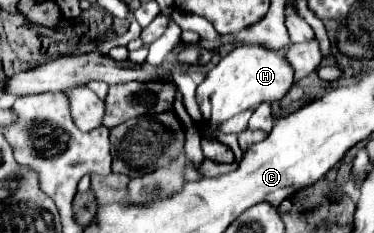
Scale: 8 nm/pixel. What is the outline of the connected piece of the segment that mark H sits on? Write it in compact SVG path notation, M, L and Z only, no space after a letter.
M241 45L225 55L215 67L209 69L205 79L197 87L197 99L201 105L201 115L205 121L217 117L217 121L227 121L229 117L257 107L261 103L273 103L283 99L283 95L293 85L293 69L283 55L261 45Z

